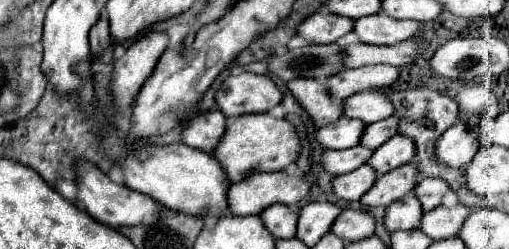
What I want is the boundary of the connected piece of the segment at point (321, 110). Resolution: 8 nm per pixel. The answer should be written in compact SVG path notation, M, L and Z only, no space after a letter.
M296 78L288 82L288 90L294 94L298 104L310 114L316 128L328 126L342 116L342 106L332 102L326 88L310 78Z

